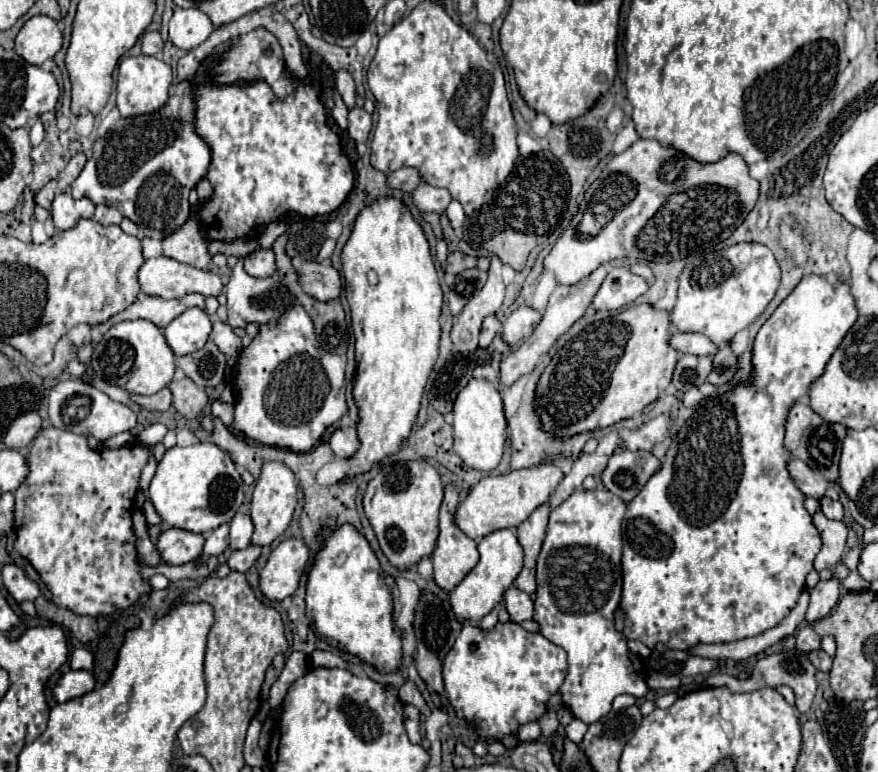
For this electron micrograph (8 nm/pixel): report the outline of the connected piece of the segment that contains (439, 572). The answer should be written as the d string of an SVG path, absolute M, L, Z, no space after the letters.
M447 483L445 485L445 497L443 497L443 503L441 503L441 515L439 515L439 537L437 537L437 545L435 545L435 551L433 551L435 583L439 587L447 589L447 591L453 591L479 561L477 543L471 537L467 537L463 531L455 529L455 525L451 525L451 513L455 513L457 503L459 503L459 493L457 493L453 483Z

